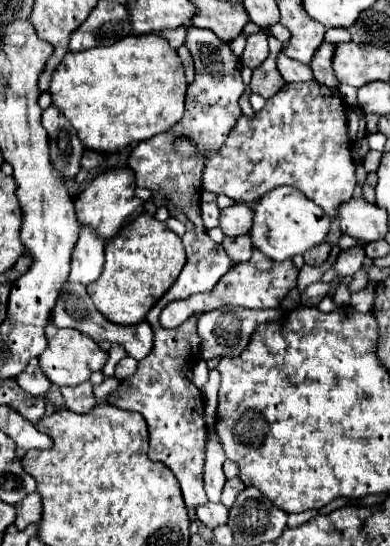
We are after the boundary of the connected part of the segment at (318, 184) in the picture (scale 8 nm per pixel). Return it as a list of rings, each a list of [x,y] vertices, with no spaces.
[[[315,79],[307,83],[285,83],[277,95],[267,99],[265,107],[253,117],[241,115],[231,129],[221,149],[208,153],[203,171],[203,189],[211,193],[223,193],[235,203],[253,203],[275,187],[293,185],[307,199],[317,203],[325,213],[337,221],[339,205],[349,201],[355,189],[355,167],[351,159],[353,141],[349,137],[347,107],[343,105],[339,87],[327,87]]]

